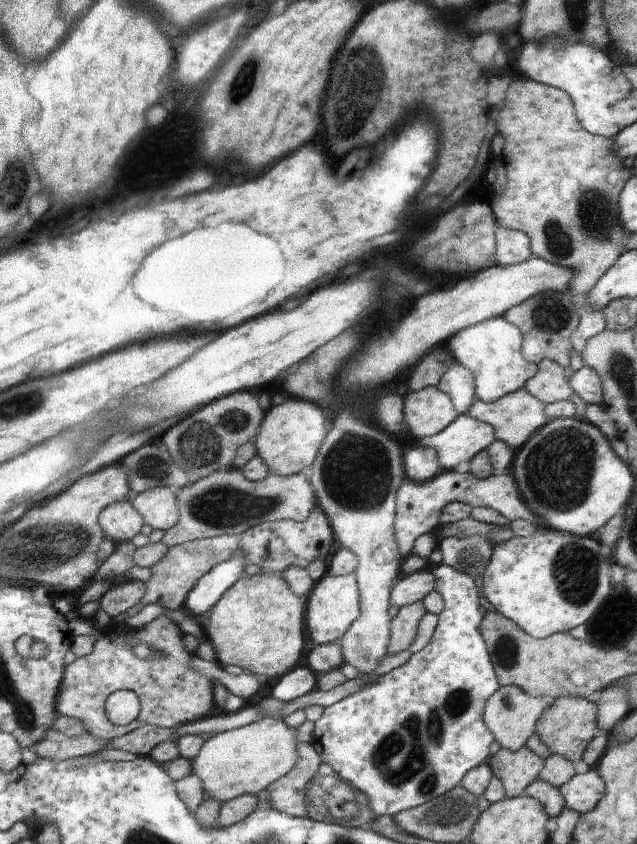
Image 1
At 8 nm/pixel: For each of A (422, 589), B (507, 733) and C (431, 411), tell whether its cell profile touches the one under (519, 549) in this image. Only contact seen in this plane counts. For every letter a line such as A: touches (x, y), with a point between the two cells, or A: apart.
A: apart
B: apart
C: apart

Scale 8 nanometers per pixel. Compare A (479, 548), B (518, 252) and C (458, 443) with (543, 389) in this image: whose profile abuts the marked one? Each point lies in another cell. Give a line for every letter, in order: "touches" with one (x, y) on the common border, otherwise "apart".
A: apart
B: apart
C: apart

